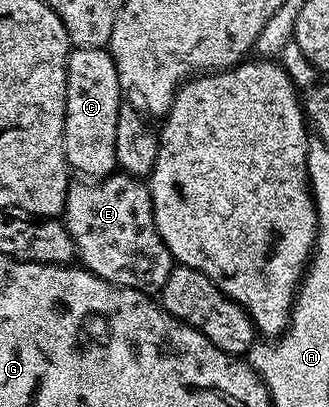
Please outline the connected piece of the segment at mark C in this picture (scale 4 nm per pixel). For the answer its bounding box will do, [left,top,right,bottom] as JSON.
[63,47,121,178]

